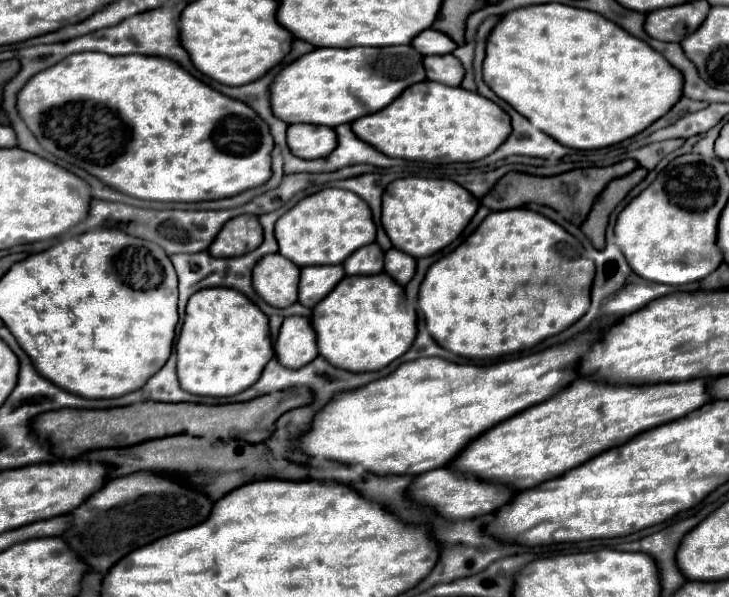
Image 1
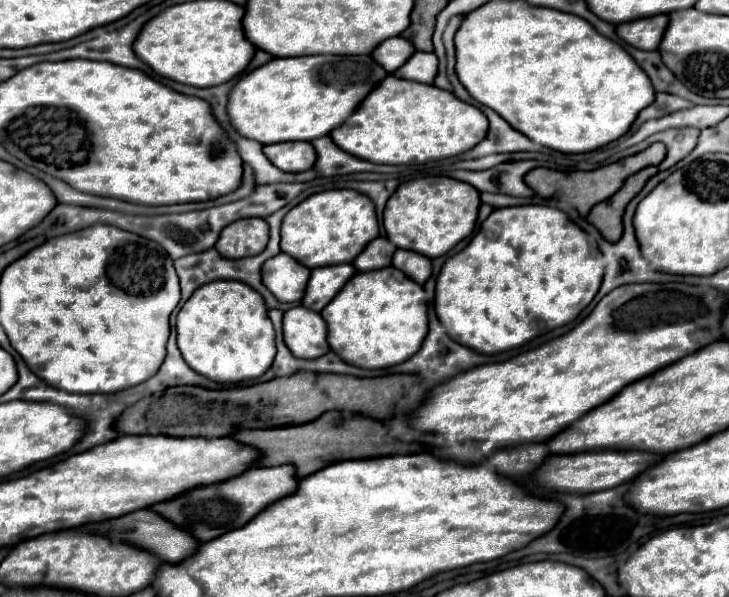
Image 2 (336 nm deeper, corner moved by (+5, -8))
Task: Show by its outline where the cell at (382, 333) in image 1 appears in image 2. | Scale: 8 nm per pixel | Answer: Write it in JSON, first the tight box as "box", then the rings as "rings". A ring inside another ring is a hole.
{"box":[320,267,428,369],"rings":[[[396,267],[356,273],[320,313],[328,323],[330,347],[350,365],[384,369],[410,359],[428,333],[428,305],[422,285]]]}

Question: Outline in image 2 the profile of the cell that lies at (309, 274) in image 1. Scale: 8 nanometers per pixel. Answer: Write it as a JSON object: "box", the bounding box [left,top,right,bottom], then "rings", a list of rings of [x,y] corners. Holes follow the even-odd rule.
{"box":[302,263,356,311],"rings":[[[350,263],[312,269],[302,305],[310,307],[312,311],[322,311],[354,273],[356,273],[356,269]]]}

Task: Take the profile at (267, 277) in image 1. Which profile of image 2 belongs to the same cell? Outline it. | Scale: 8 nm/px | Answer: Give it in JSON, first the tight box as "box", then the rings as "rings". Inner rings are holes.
{"box":[262,253,310,303],"rings":[[[278,253],[262,265],[262,283],[282,303],[300,303],[306,291],[310,269],[286,253]]]}

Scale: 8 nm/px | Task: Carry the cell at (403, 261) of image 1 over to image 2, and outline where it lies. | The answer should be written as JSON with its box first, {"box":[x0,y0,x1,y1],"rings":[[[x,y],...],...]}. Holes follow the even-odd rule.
{"box":[394,249,432,283],"rings":[[[396,249],[394,253],[394,263],[396,269],[406,271],[406,275],[410,275],[416,283],[424,283],[430,273],[432,273],[432,261],[424,255],[418,255],[414,251],[406,251],[406,249]]]}

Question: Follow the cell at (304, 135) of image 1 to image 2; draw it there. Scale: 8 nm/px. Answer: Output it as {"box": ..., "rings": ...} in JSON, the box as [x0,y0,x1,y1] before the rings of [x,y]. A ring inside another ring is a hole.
{"box":[264,141,316,173],"rings":[[[288,141],[288,143],[274,143],[266,145],[264,155],[274,163],[278,169],[288,171],[288,173],[300,173],[308,171],[316,163],[316,151],[310,143],[306,141]]]}

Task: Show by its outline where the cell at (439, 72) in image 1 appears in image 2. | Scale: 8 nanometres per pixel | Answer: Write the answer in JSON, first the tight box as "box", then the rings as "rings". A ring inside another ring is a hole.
{"box":[394,51,438,83],"rings":[[[414,51],[410,59],[394,73],[400,79],[412,79],[418,83],[432,83],[438,71],[438,59],[434,53]]]}

